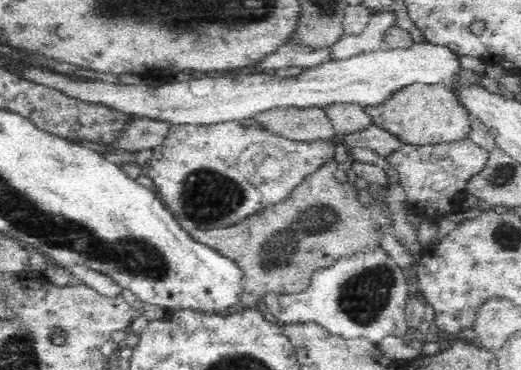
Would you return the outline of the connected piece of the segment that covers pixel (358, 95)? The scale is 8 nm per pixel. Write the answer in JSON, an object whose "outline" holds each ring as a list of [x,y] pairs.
{"outline":[[[414,42],[408,48],[392,48],[382,47],[373,52],[360,53],[346,60],[329,61],[311,68],[307,68],[298,76],[288,76],[288,78],[279,78],[272,72],[249,71],[248,76],[232,76],[225,77],[205,77],[192,78],[181,82],[165,83],[158,88],[145,85],[143,81],[137,84],[126,85],[122,83],[104,82],[104,80],[86,81],[74,80],[44,69],[30,69],[28,67],[16,66],[16,71],[26,78],[32,79],[42,85],[58,88],[66,95],[71,95],[73,98],[83,99],[87,102],[96,102],[105,106],[114,108],[126,114],[135,114],[137,117],[146,117],[149,119],[167,122],[172,125],[215,125],[219,122],[242,121],[253,117],[255,114],[264,113],[268,110],[276,108],[288,109],[297,107],[306,109],[307,107],[326,107],[334,102],[348,102],[349,104],[358,104],[363,108],[366,106],[378,106],[385,102],[391,94],[400,90],[401,86],[412,84],[413,82],[421,82],[424,84],[450,84],[455,82],[456,76],[462,72],[462,62],[456,55],[454,50],[446,46],[438,44],[428,44],[428,42]]]}

